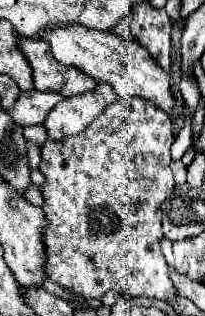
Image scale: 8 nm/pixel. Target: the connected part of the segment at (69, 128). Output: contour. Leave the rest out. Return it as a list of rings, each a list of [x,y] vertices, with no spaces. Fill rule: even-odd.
[[[96,82],[94,90],[58,102],[58,106],[48,114],[44,126],[52,140],[80,134],[116,98],[118,94],[112,90],[112,86]]]

